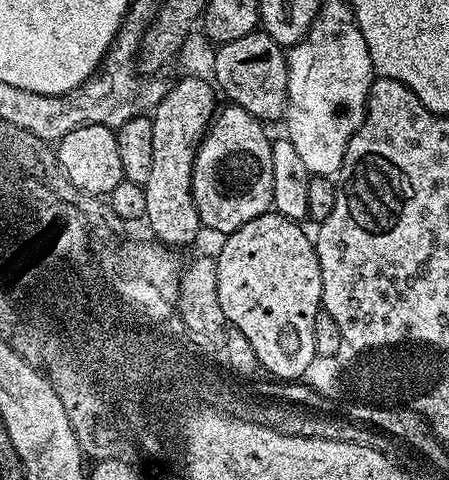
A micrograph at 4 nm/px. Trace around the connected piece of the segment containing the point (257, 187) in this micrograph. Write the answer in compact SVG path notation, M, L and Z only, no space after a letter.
M231 103L225 106L225 109L223 106L215 114L212 124L209 125L196 152L192 168L192 194L201 226L205 230L213 229L219 235L238 231L238 227L250 223L250 219L258 219L263 213L269 212L274 195L274 162L270 160L272 141L264 134L265 126L242 107Z

